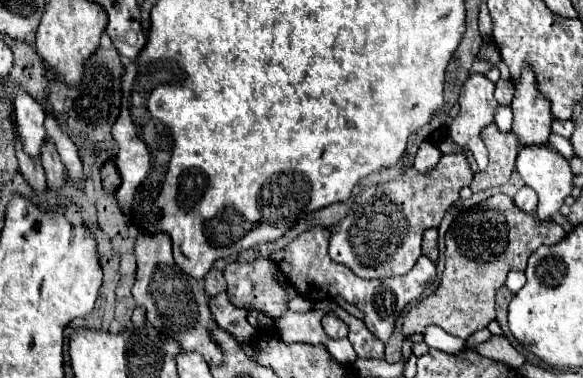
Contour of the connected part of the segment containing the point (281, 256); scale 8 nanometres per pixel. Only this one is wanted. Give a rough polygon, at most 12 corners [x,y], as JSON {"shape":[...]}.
{"shape":[[326,228],[272,260],[300,296],[342,296],[386,344],[398,316],[436,280],[420,256],[404,276],[362,280],[328,256]]}

